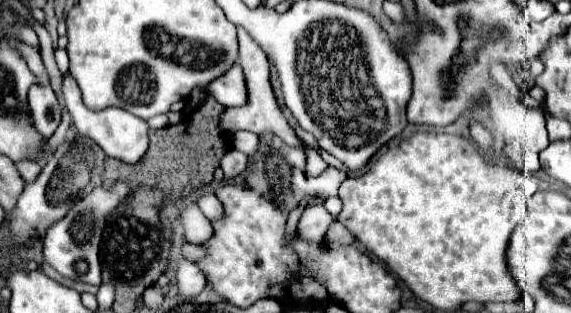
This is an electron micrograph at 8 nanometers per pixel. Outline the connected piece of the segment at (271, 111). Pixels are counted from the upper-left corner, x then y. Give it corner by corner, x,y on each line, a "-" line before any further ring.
237,30
237,32
239,32
239,60
241,60
241,66
243,66
243,72
245,72
245,78
247,78
249,104
241,106
241,108
227,108
223,112
223,118
221,118
223,132
227,136
231,136
237,130
249,130
249,132
255,132
255,134
271,132
271,134
283,138
289,146
305,146
305,142
301,142
297,138
297,134
293,132
293,128
287,124
287,120
283,116
283,110
277,104
273,86
271,86
271,72
269,72
267,56
263,54
263,50
259,50
259,44
245,30

